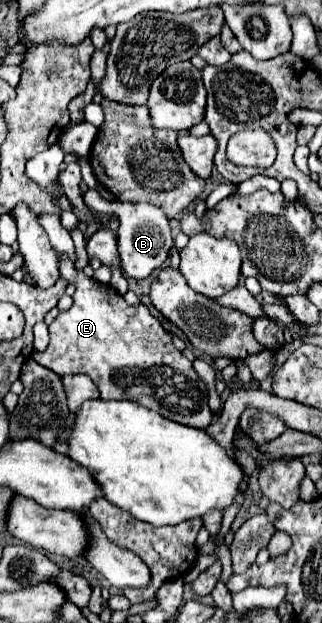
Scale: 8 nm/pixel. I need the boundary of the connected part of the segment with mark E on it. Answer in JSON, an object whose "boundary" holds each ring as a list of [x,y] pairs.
{"boundary":[[[59,253],[59,273],[65,281],[77,287],[73,295],[73,307],[69,311],[61,311],[55,317],[55,321],[49,325],[51,341],[47,349],[35,351],[33,359],[61,377],[71,375],[71,373],[89,375],[93,383],[99,387],[103,401],[135,401],[151,411],[161,413],[163,417],[171,421],[205,429],[213,421],[213,413],[207,405],[207,399],[209,399],[207,385],[199,379],[191,361],[183,357],[181,351],[175,349],[171,335],[163,329],[159,319],[151,315],[149,307],[145,307],[143,303],[137,307],[129,307],[127,301],[121,295],[117,295],[117,291],[111,289],[111,285],[103,287],[93,277],[85,279],[85,275],[75,269],[67,253]]]}

